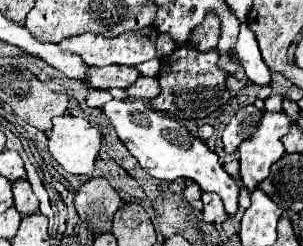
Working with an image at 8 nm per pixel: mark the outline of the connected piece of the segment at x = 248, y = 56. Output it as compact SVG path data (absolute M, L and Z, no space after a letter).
M245 22L241 24L241 32L239 32L239 38L237 38L237 44L235 44L235 54L237 54L239 64L245 70L245 76L251 82L261 86L270 83L272 73L261 58L253 30L249 30L249 26Z

